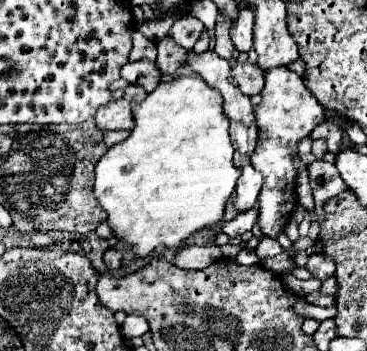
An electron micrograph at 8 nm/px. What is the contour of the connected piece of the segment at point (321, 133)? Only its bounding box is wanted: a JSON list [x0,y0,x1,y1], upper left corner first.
[310,122,344,156]

